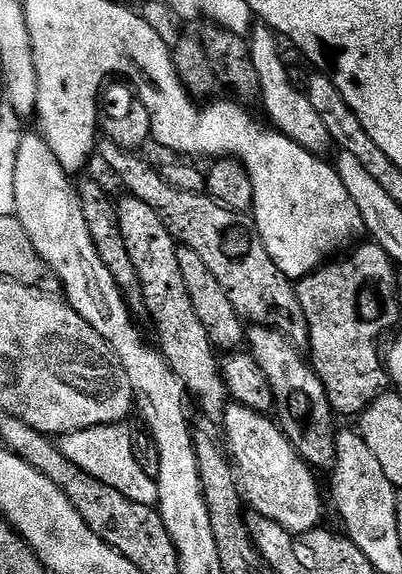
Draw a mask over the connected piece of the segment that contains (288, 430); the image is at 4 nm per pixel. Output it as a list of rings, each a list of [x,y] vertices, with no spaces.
[[[252,327],[246,333],[246,345],[252,358],[262,367],[262,375],[272,388],[274,417],[290,443],[300,452],[300,458],[317,470],[327,470],[336,460],[338,426],[332,422],[334,410],[326,395],[322,379],[299,348],[283,333],[267,327]]]

